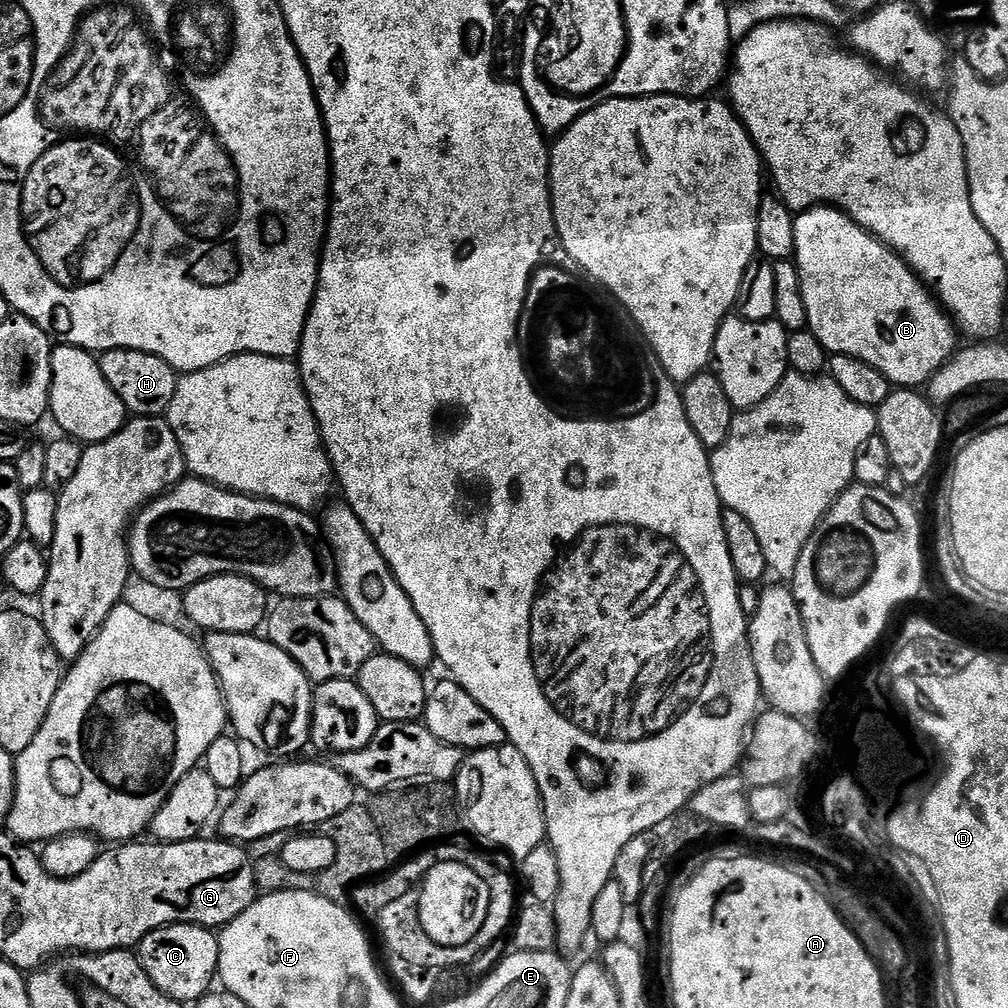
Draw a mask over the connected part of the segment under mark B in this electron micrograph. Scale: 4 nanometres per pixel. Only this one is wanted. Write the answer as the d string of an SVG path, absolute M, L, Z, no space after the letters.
M821 206L799 213L794 226L794 242L794 263L802 282L802 299L806 301L807 331L813 332L830 354L858 358L874 366L889 384L913 390L927 385L932 375L956 355L958 329L928 285L893 248L887 248L878 237L871 236L846 212Z

